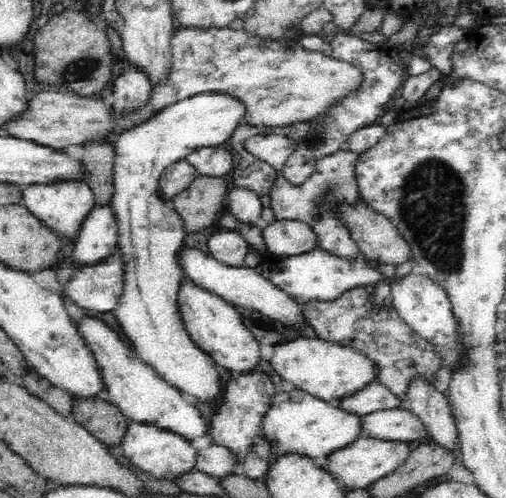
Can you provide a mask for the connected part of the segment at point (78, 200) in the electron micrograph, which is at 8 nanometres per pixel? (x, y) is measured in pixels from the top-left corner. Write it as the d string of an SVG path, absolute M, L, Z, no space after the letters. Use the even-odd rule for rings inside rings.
M71 181L22 188L22 205L49 228L63 245L69 245L77 241L85 219L88 219L89 213L96 204L87 182Z

